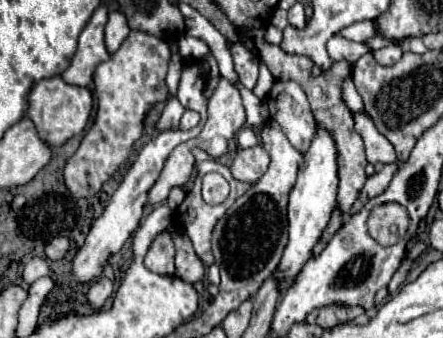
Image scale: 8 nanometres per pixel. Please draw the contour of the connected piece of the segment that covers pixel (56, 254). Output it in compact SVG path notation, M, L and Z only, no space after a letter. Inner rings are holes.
M55 237L55 239L45 247L45 255L47 255L47 259L51 259L51 261L63 259L67 251L69 251L69 239L67 239L67 237Z

